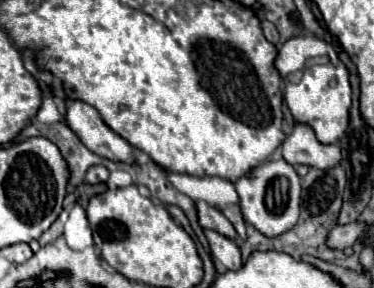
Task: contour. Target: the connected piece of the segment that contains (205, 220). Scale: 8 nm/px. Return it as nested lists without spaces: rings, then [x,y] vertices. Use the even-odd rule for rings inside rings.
[[[195,201],[195,205],[197,205],[199,225],[201,225],[203,229],[213,229],[213,231],[217,231],[217,233],[221,233],[221,235],[225,235],[225,237],[231,237],[231,239],[237,237],[233,225],[229,223],[229,219],[227,219],[219,209],[211,207],[211,205],[205,203],[205,201]]]

